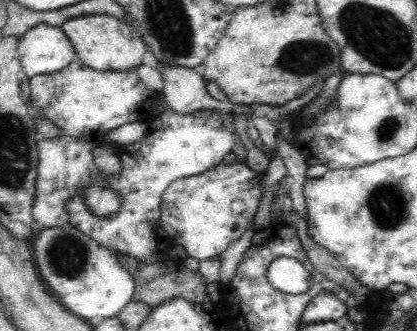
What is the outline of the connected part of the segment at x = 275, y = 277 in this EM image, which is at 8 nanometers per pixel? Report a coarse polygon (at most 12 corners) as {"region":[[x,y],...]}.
{"region":[[279,257],[267,268],[271,286],[303,294],[311,276],[300,260]]}

